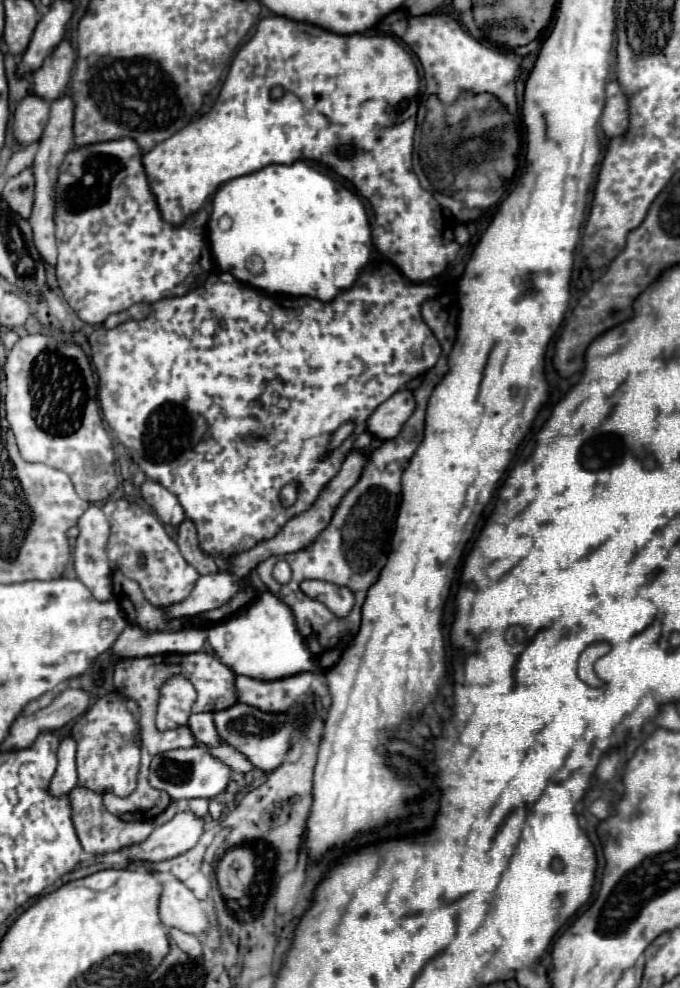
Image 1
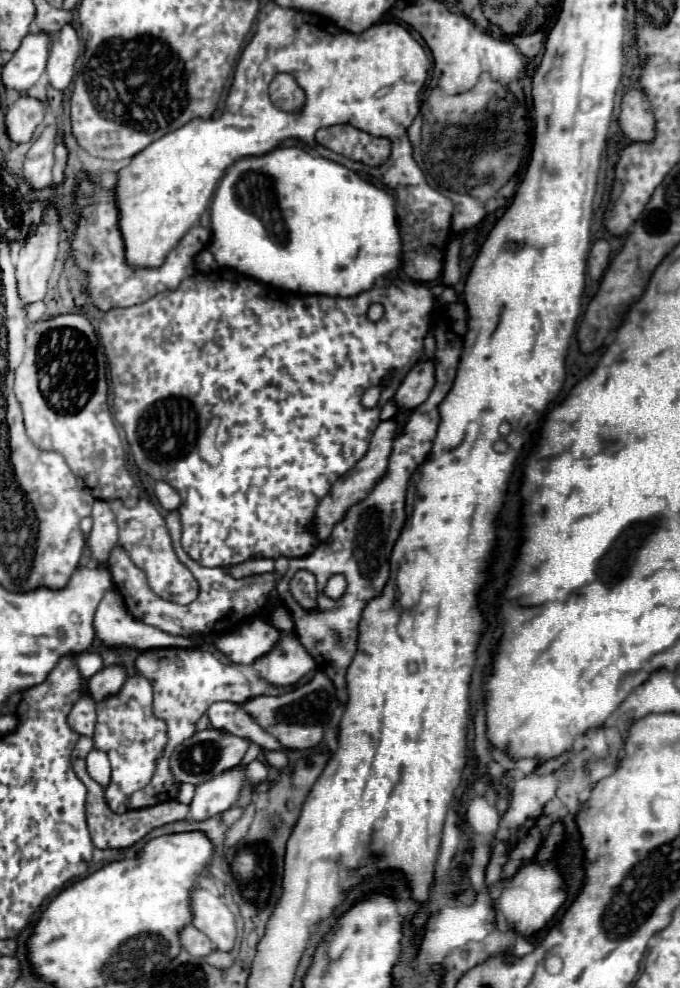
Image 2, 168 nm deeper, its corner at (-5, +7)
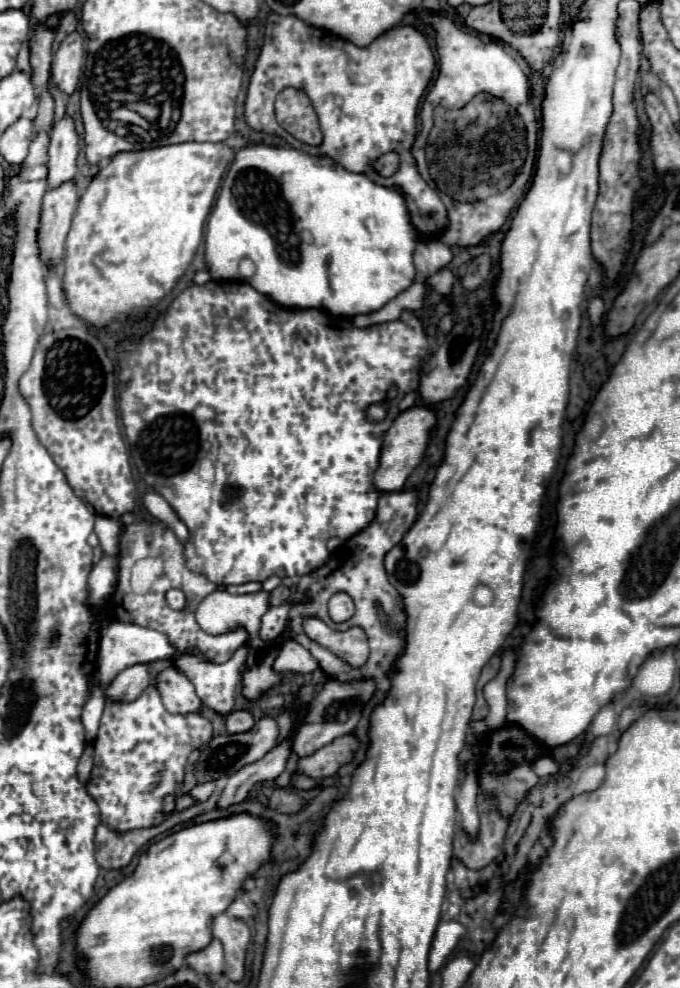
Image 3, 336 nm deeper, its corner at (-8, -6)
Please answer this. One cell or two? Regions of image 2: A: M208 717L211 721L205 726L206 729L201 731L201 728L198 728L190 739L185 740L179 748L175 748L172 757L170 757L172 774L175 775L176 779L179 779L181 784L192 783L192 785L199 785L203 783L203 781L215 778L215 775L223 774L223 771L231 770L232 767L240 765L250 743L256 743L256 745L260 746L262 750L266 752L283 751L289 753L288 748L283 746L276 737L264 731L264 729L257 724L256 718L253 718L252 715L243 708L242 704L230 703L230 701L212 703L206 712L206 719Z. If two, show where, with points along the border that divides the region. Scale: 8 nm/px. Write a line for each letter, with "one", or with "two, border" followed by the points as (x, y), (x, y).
A: two, border (208, 725), (248, 738), (252, 742)

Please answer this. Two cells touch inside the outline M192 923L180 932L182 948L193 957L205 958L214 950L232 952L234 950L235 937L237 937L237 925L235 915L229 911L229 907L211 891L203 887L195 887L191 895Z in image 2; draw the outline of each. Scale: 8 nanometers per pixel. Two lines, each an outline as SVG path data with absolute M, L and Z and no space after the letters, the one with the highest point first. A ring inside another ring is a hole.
M195 887L191 895L191 909L190 925L207 935L216 950L232 952L233 945L237 945L237 925L235 915L229 911L229 907L211 891Z
M187 925L182 929L180 942L182 948L193 955L193 957L205 958L216 950L216 946L211 942L211 939L208 939L207 935L193 927L193 925Z

